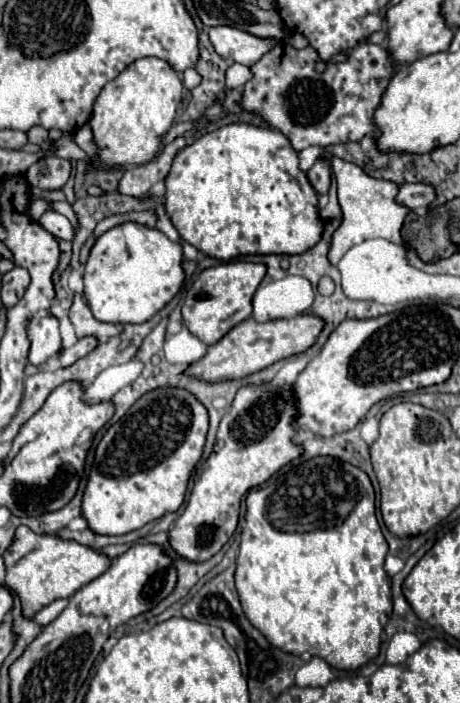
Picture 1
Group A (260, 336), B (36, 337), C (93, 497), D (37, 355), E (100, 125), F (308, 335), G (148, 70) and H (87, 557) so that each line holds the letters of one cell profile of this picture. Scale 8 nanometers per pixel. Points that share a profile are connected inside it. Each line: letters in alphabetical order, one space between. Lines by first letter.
A F
B D
C
E G
H

